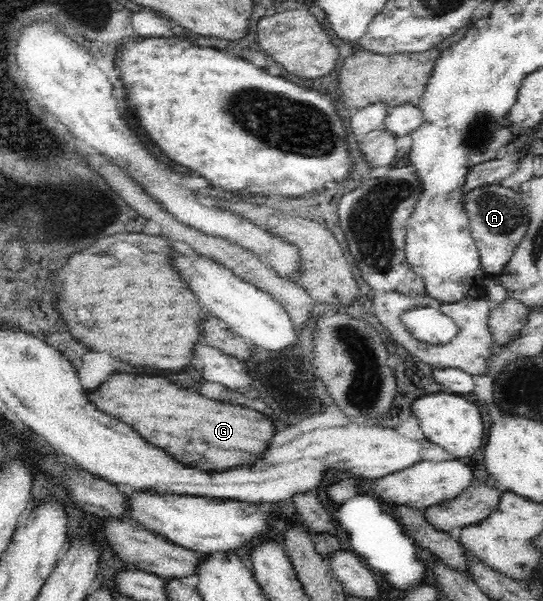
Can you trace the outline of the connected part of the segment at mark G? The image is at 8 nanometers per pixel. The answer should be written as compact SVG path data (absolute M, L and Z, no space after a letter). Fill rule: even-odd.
M115 375L105 385L101 385L95 395L87 393L87 397L99 409L125 423L149 423L131 427L137 429L137 433L141 433L149 443L163 447L179 461L195 465L197 469L249 467L257 461L257 455L261 455L261 459L265 457L265 451L277 433L277 425L269 415L241 405L219 403L197 391L177 385L167 377ZM153 429L167 429L167 433L155 433ZM241 451L249 451L253 457L241 455Z

